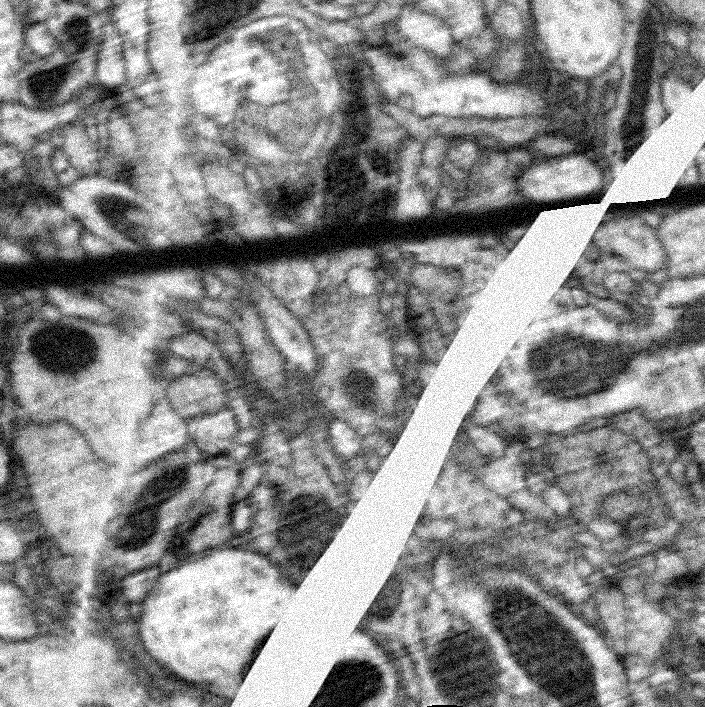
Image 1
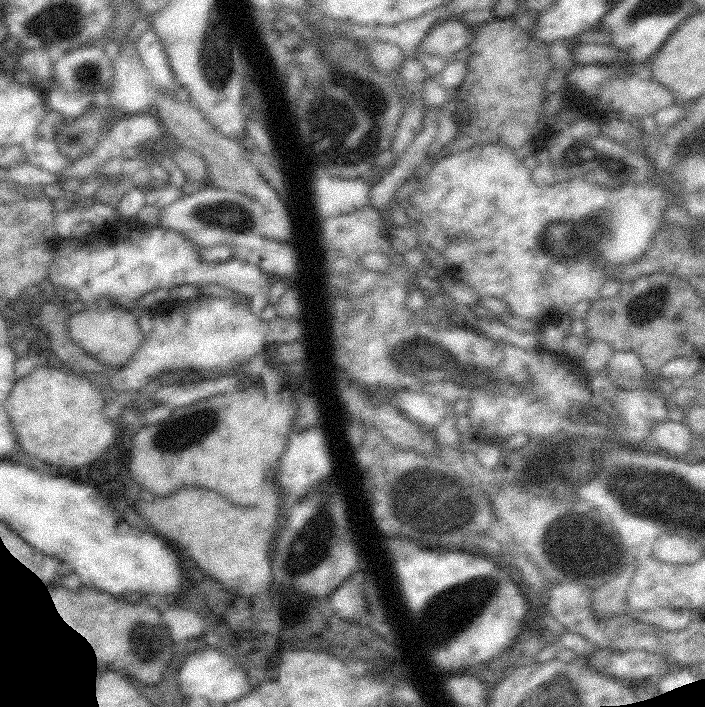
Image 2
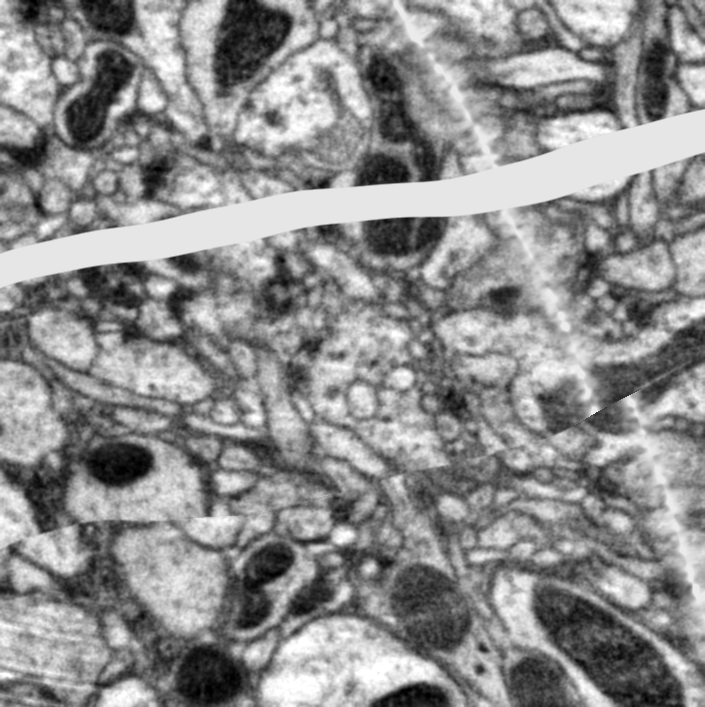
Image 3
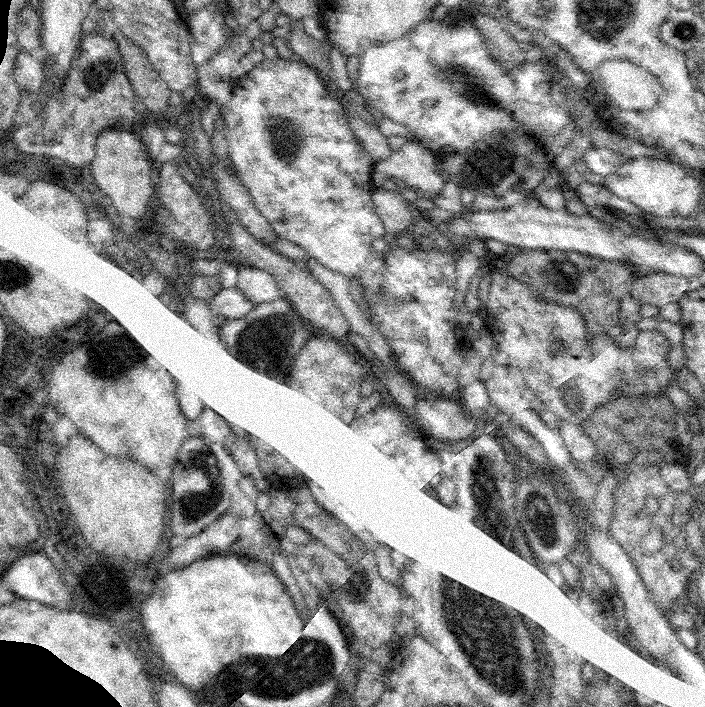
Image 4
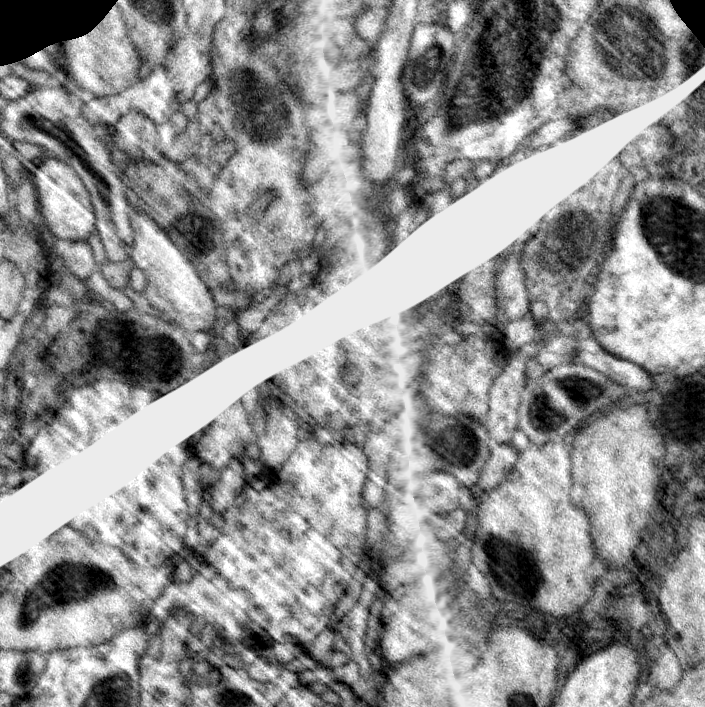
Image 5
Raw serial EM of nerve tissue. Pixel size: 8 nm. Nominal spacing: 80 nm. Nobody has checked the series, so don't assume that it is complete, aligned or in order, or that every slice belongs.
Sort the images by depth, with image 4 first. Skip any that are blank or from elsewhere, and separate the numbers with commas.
4, 5, 3, 1, 2

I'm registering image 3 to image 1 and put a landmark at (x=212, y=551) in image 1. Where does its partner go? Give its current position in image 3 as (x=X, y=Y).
(x=322, y=621)

